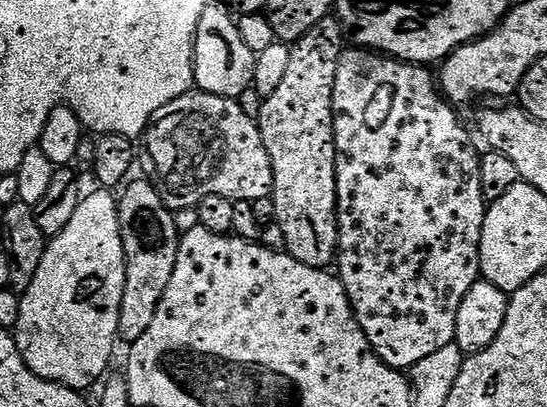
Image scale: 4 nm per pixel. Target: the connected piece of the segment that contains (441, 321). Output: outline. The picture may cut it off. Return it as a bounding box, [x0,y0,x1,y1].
[337,48,487,372]

